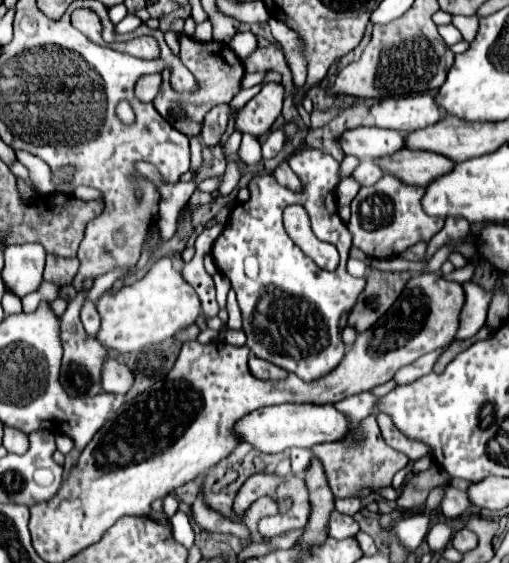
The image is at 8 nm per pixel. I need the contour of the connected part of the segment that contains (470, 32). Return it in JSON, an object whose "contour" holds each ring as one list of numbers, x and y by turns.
{"contour":[[454,16,452,24,462,32,466,42,472,42,476,38,476,32,478,32,478,18,476,16,470,16,470,18,466,18,466,16]]}

